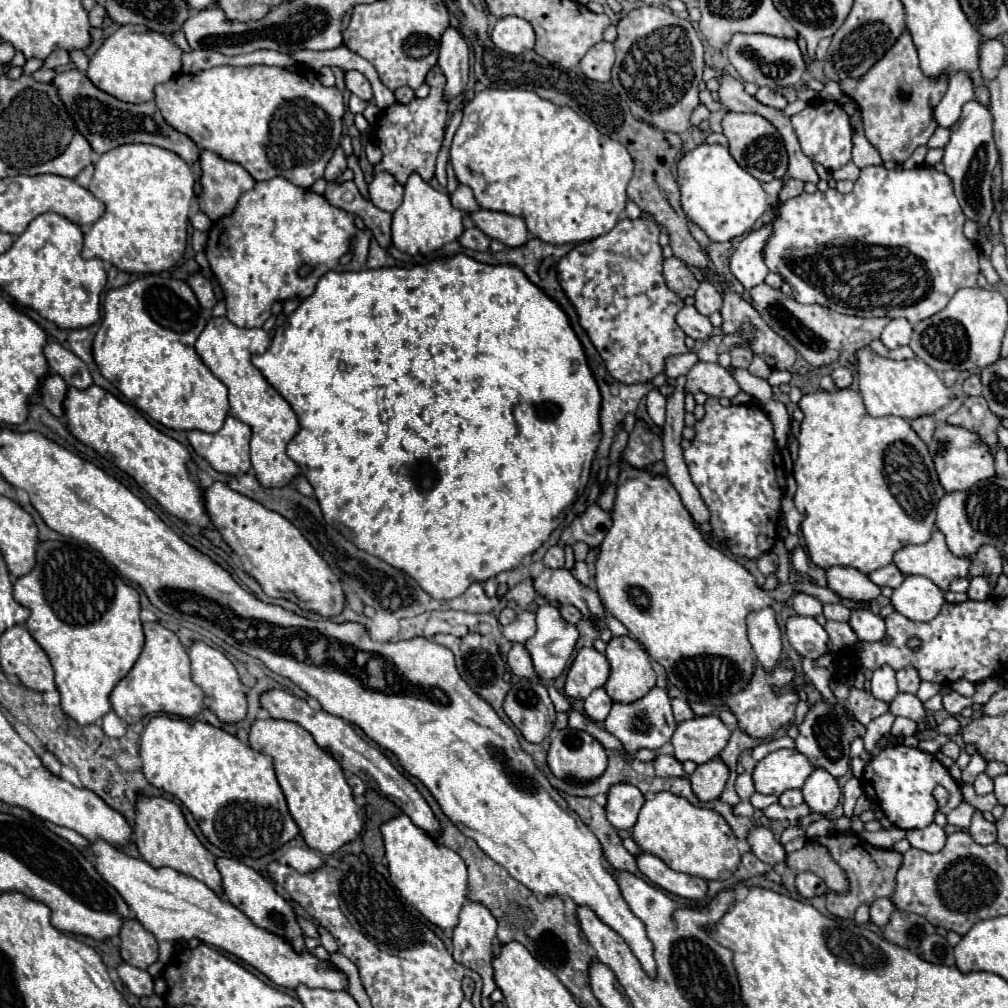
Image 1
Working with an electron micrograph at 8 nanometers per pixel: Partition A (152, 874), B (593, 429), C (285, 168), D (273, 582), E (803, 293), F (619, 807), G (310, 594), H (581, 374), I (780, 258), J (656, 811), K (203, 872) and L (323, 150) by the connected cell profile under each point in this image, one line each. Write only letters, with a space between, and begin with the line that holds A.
A
B H
C L
D G
E I
F
J
K

